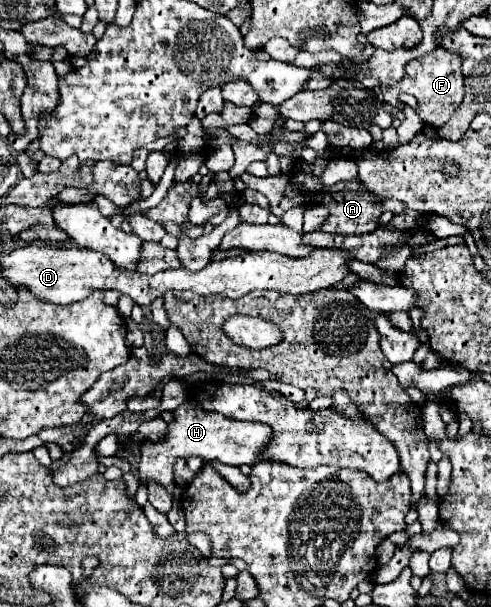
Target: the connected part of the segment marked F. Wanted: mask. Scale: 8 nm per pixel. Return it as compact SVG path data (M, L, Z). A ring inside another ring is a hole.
M438 47L436 51L432 51L430 55L418 57L414 61L410 61L406 65L406 75L402 77L402 83L398 83L396 87L382 87L384 99L388 103L392 103L394 107L402 107L402 103L398 101L400 93L410 93L416 97L418 101L418 109L416 113L420 115L420 119L426 125L432 127L440 127L446 123L446 119L450 119L450 115L454 113L454 109L462 103L464 99L464 75L462 75L462 57L458 53L450 53L444 47Z

